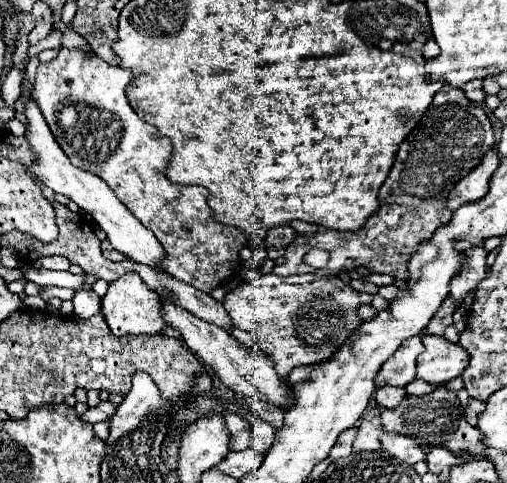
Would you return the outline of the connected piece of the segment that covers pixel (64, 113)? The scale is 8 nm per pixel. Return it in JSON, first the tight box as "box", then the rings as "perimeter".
{"box":[33,47,247,293],"perimeter":[[[61,47],[57,57],[47,63],[39,63],[37,79],[33,85],[33,97],[41,107],[45,121],[61,145],[65,155],[83,171],[89,171],[101,177],[109,189],[117,195],[117,199],[147,227],[155,233],[159,243],[165,249],[165,257],[161,259],[159,267],[173,275],[175,279],[193,285],[199,291],[209,293],[213,287],[221,285],[229,277],[239,271],[239,251],[247,245],[247,235],[229,225],[215,223],[211,219],[211,209],[207,205],[207,189],[199,185],[173,185],[167,175],[165,167],[171,155],[171,141],[169,137],[161,137],[159,131],[145,123],[129,105],[125,97],[125,87],[131,81],[131,69],[113,67],[105,63],[95,53],[85,55],[83,49],[67,49]]]}

